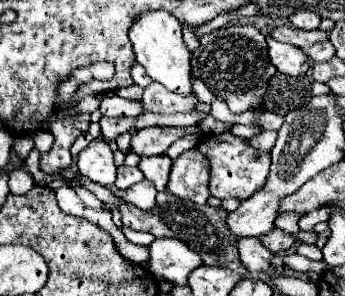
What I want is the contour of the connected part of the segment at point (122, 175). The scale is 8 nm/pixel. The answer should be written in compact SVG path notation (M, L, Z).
M121 166L117 168L117 180L115 180L115 186L119 190L127 190L131 184L135 182L141 182L143 180L143 174L139 168L127 168L127 166Z

